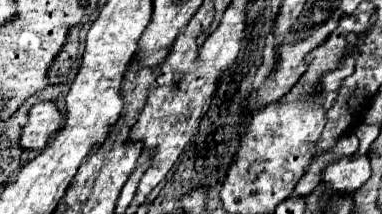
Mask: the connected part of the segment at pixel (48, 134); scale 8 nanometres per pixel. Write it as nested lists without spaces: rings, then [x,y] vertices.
[[[45,101],[37,103],[29,111],[29,119],[21,129],[19,145],[23,149],[43,149],[47,141],[59,131],[61,127],[61,113],[55,103]]]

